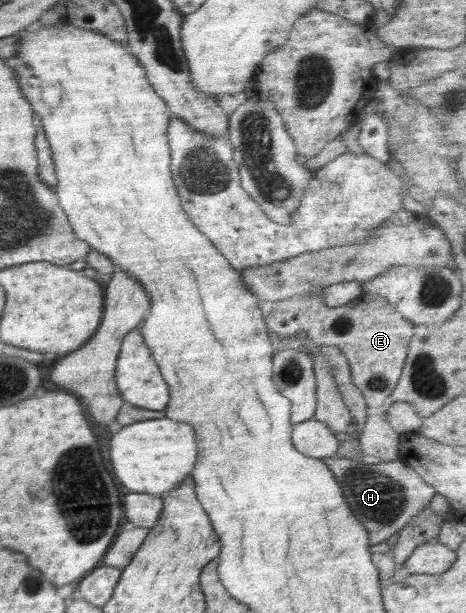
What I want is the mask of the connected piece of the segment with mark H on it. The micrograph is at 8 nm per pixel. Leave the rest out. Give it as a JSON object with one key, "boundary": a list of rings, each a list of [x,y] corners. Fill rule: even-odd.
{"boundary":[[[336,455],[322,460],[339,483],[349,509],[367,530],[371,546],[399,533],[436,493],[432,485],[399,459],[365,464],[358,457],[347,459]]]}

